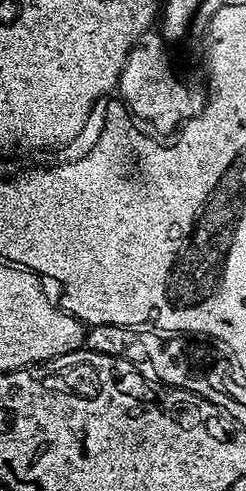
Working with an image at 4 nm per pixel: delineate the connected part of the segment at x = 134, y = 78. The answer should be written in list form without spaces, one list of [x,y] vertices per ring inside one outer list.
[[[159,29],[145,30],[136,47],[126,56],[126,64],[118,80],[120,94],[124,97],[122,102],[129,115],[142,124],[144,130],[156,136],[177,133],[198,108],[191,88],[176,75],[176,70],[172,67],[172,58],[164,45],[166,39]]]

